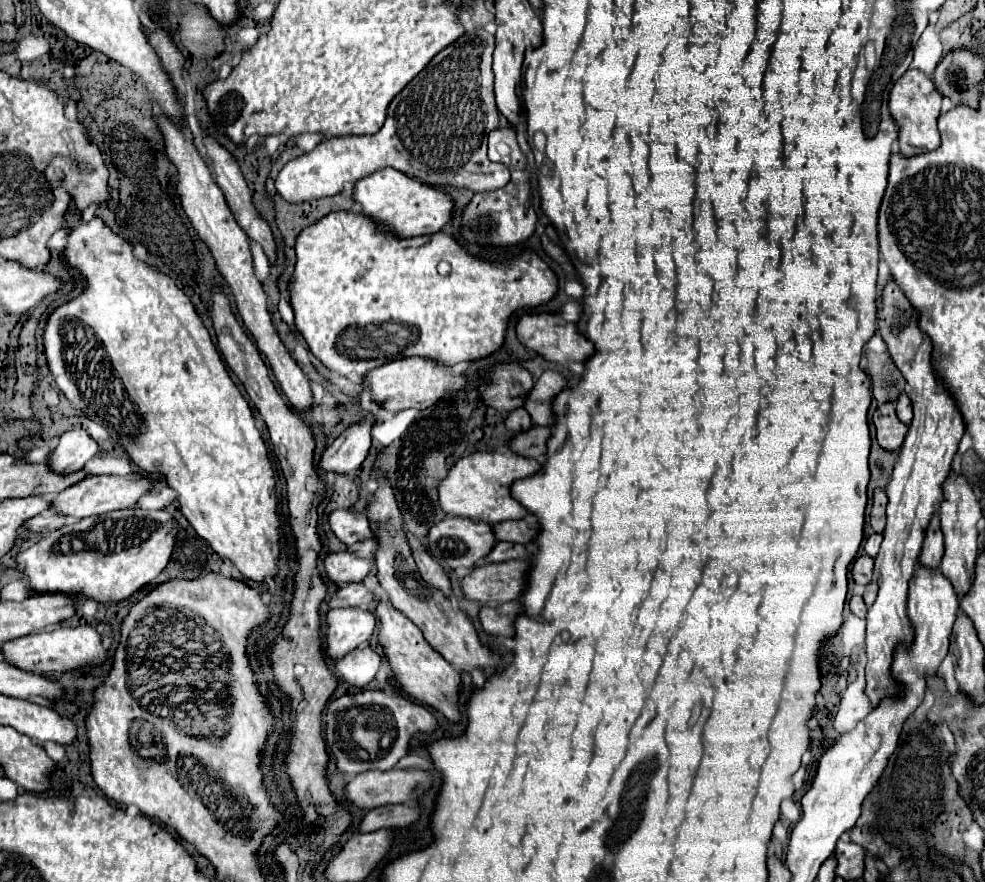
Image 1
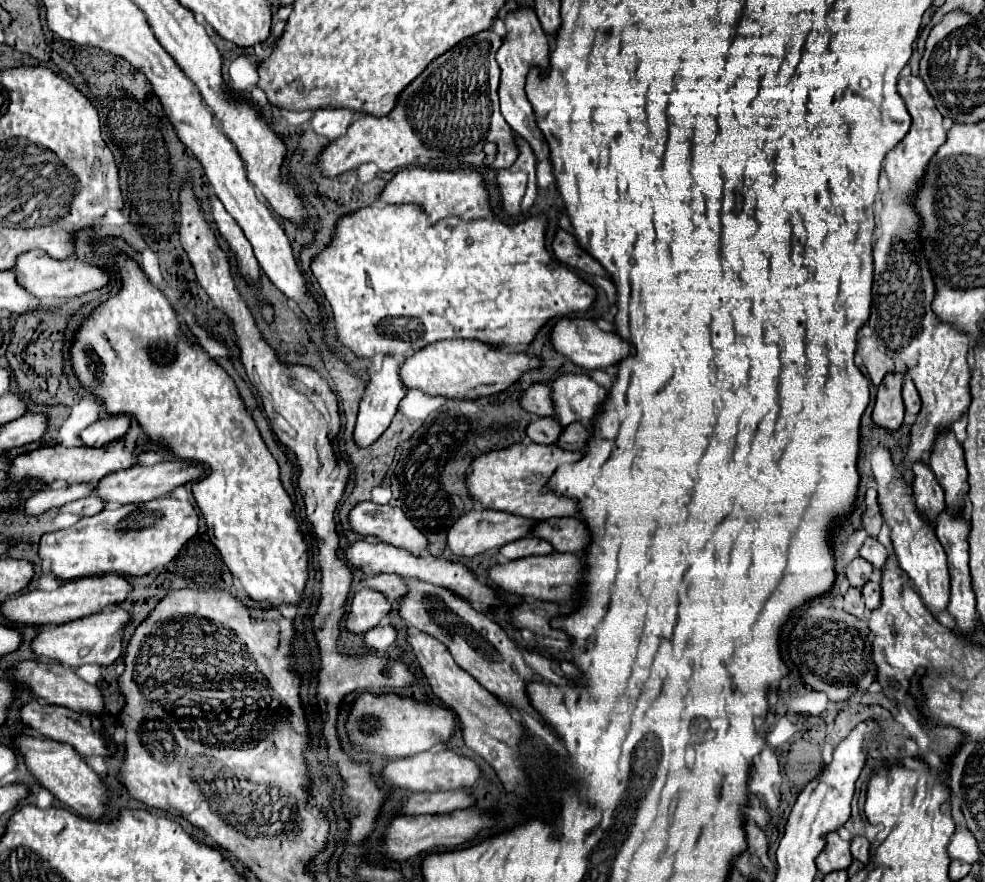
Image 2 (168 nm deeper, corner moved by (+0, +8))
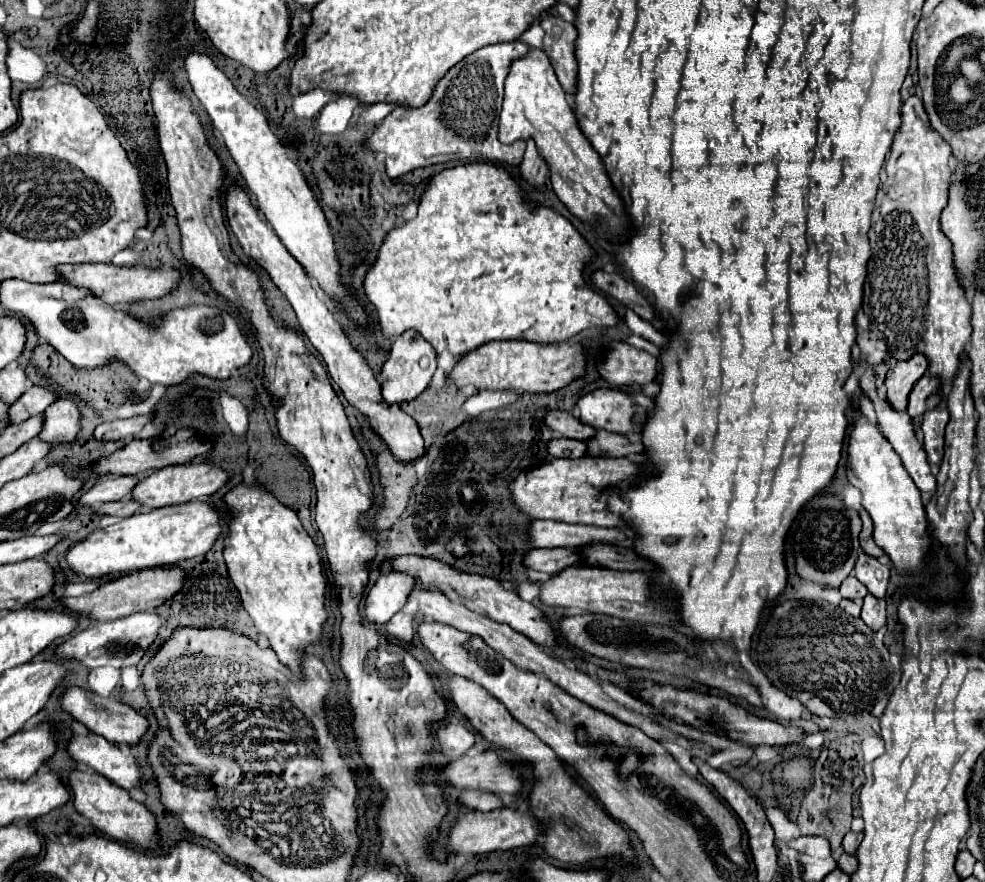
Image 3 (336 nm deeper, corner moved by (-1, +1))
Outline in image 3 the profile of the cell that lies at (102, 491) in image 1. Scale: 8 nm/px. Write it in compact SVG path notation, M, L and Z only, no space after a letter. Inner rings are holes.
M194 463L194 465L176 465L176 467L164 467L152 471L148 477L140 479L136 489L132 489L132 499L138 501L140 505L154 509L154 507L166 507L166 505L178 505L186 503L192 499L204 499L216 493L224 483L228 481L228 473L218 467L210 467L204 463Z

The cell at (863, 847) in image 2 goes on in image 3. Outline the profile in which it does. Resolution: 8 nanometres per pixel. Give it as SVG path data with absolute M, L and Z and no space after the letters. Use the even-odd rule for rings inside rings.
M850 831L850 833L844 837L842 847L844 847L844 851L846 851L848 855L856 855L856 849L860 847L860 841L862 841L862 833Z

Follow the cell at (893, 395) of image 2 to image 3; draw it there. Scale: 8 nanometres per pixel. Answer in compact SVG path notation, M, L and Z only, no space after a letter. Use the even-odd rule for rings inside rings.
M914 355L910 361L898 361L894 371L888 371L886 375L886 397L892 405L892 409L906 411L908 405L908 393L914 387L914 383L926 373L928 361L922 355Z

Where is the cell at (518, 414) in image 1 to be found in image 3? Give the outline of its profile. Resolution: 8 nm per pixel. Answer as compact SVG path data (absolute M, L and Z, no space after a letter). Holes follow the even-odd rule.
M550 439L546 443L546 451L552 457L582 457L586 455L586 443L576 439Z

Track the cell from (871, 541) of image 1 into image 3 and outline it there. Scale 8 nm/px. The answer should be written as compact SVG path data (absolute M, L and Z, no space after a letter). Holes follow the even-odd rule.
M866 553L858 555L854 575L868 587L868 593L874 597L884 597L886 595L886 585L890 577L890 567L880 563L878 559L868 557Z

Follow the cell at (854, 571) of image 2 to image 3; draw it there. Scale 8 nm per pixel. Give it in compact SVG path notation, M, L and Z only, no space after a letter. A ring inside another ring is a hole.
M850 575L850 577L846 577L844 579L844 583L840 585L840 593L842 593L842 597L846 597L846 599L852 599L852 601L862 601L864 599L864 595L868 593L868 589L866 589L866 585L864 583L860 583L860 581L856 581L856 577L854 575Z

